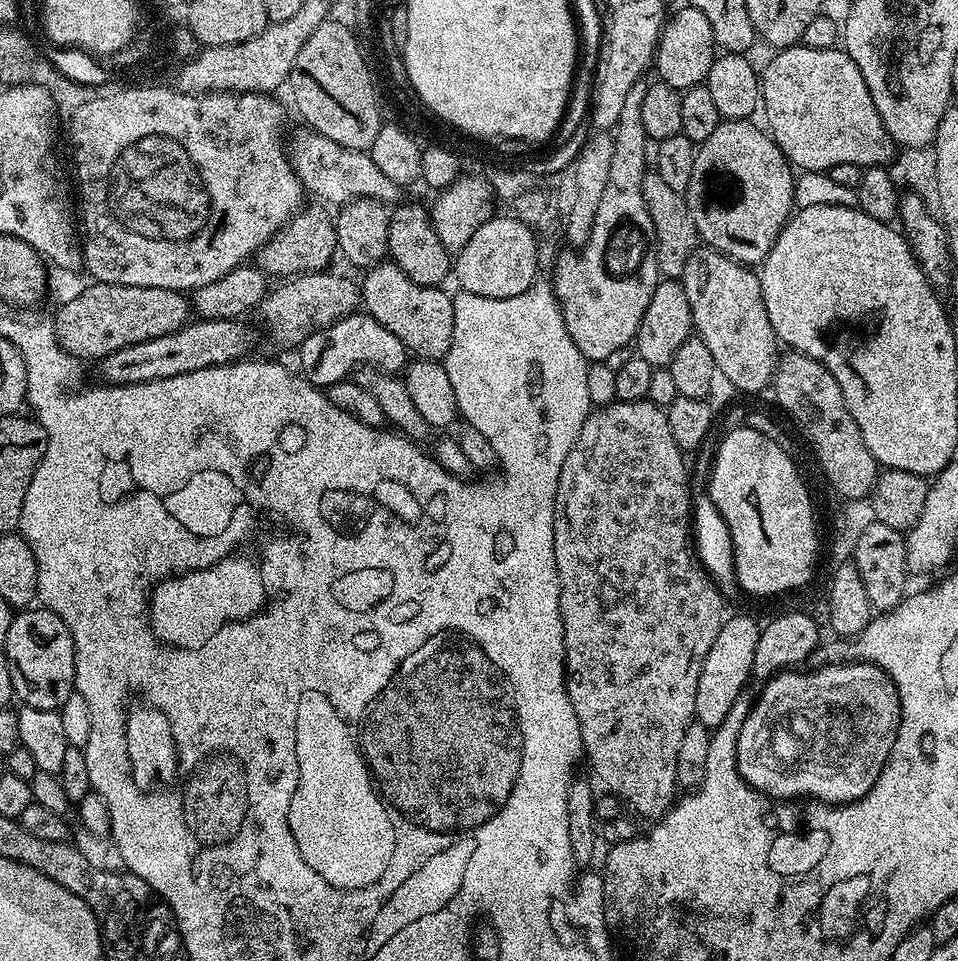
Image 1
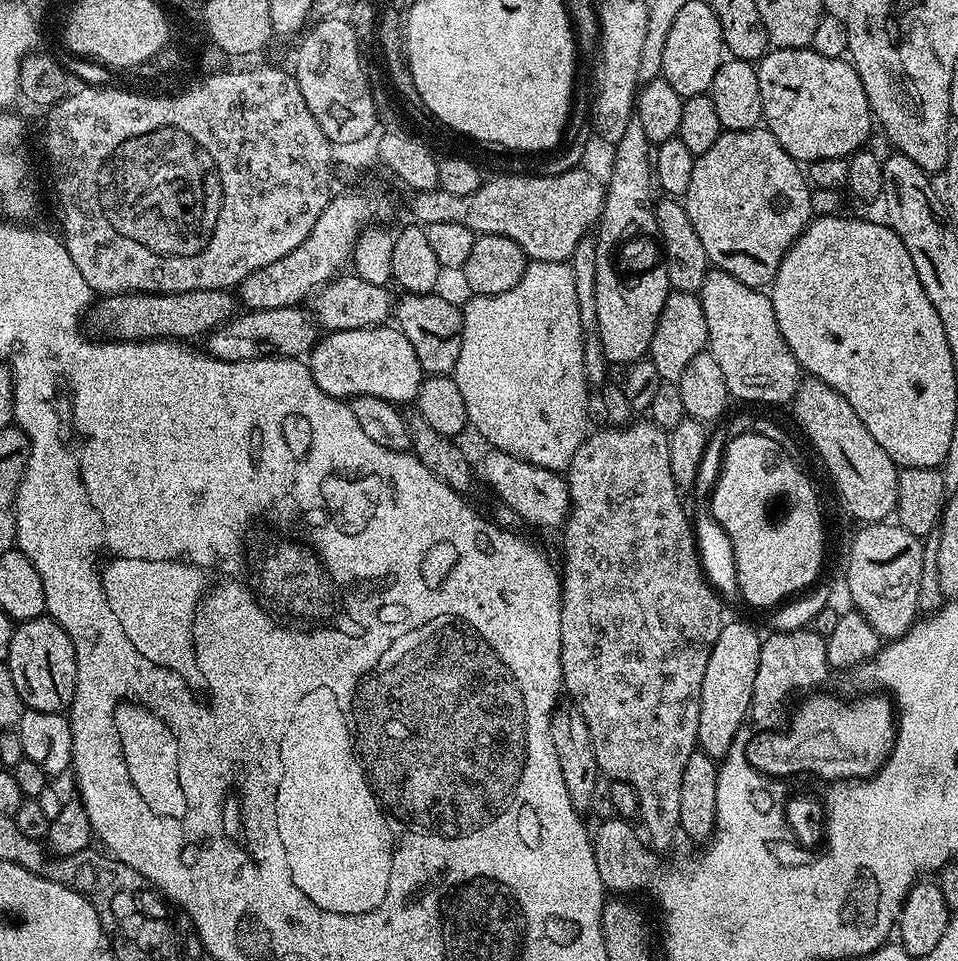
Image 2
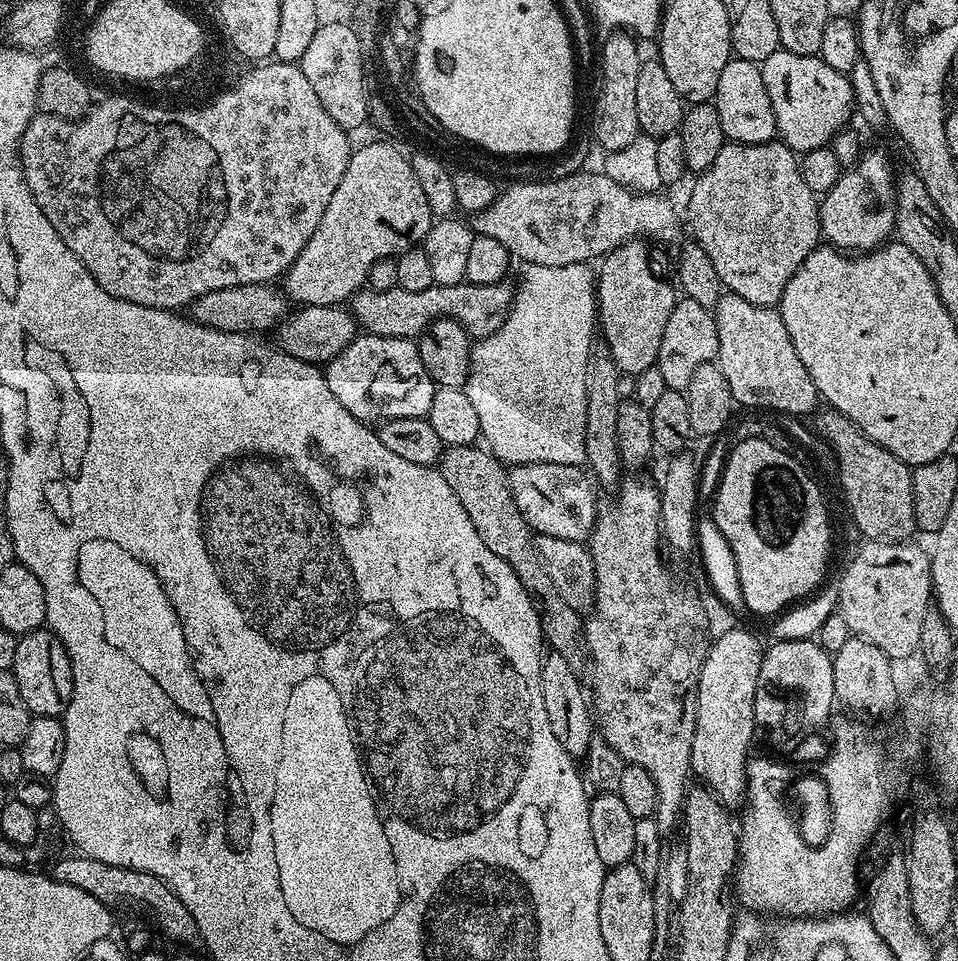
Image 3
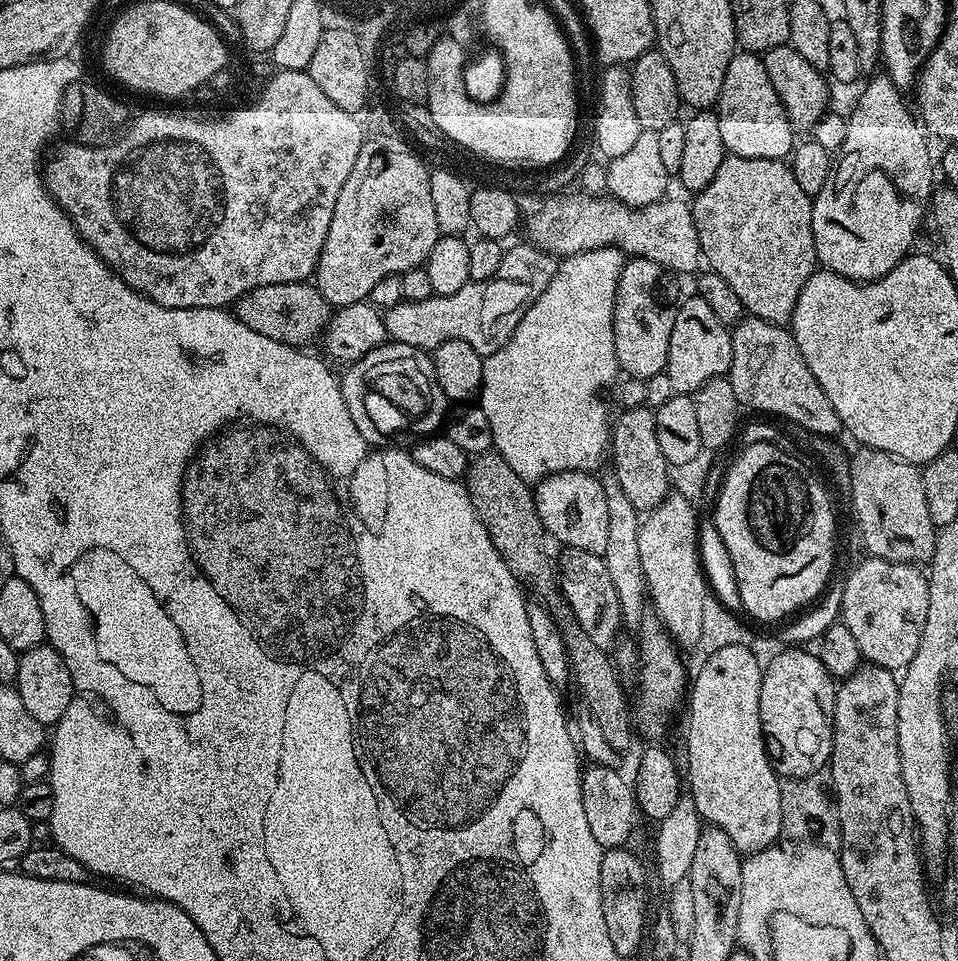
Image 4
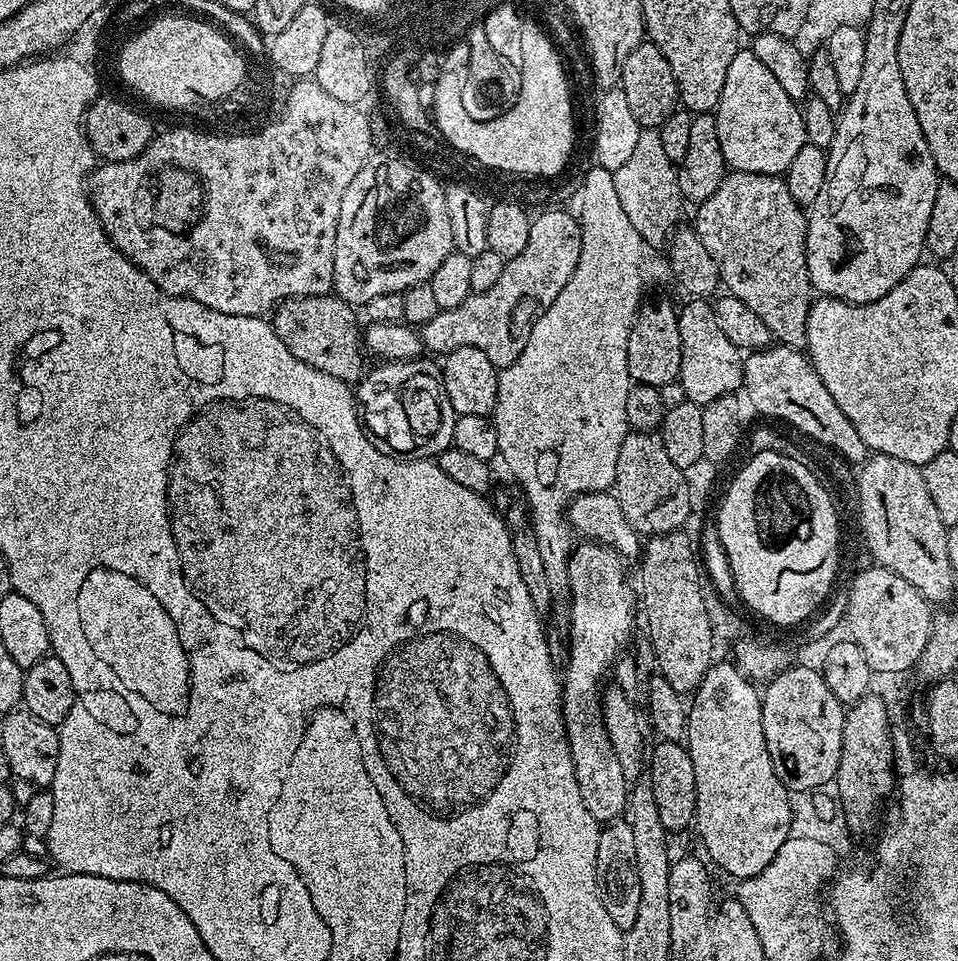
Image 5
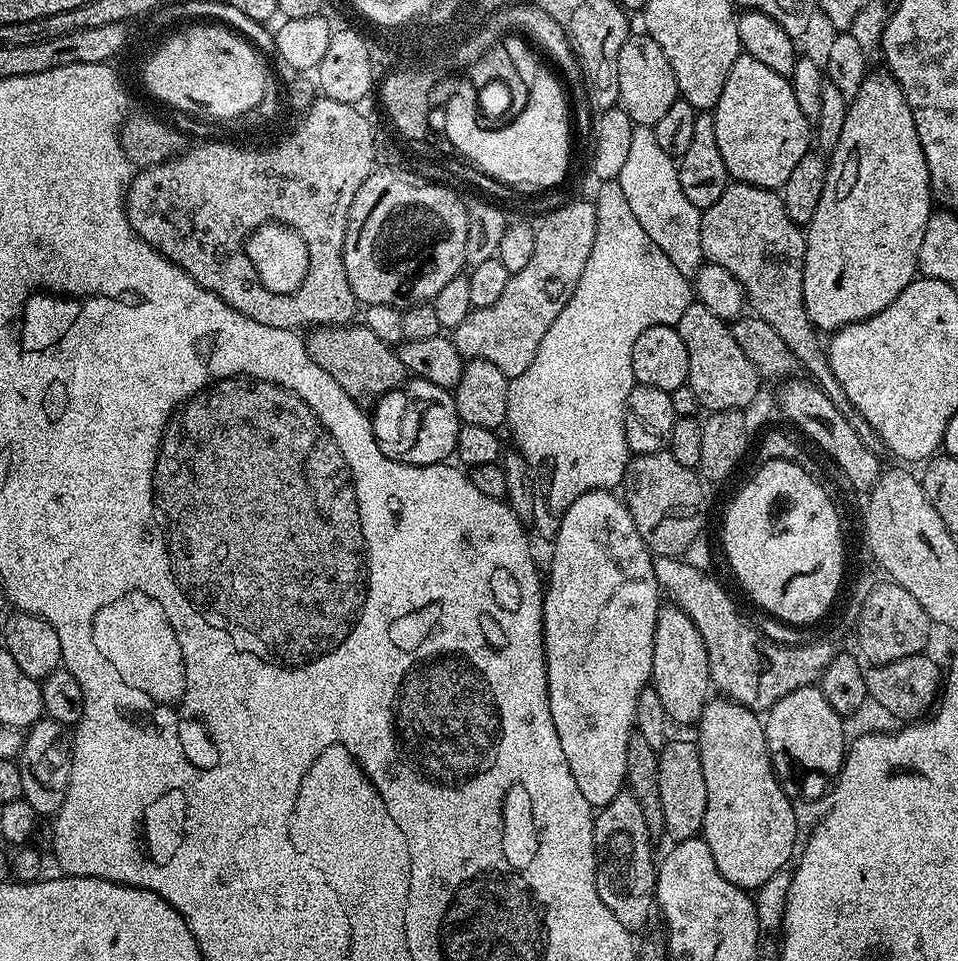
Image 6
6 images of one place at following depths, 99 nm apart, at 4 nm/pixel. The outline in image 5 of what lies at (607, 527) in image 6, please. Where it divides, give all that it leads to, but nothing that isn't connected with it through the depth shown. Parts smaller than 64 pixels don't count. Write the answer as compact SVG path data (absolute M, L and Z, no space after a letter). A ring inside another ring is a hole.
M580 542L573 547L569 558L570 590L573 591L573 622L568 640L568 663L562 668L562 711L564 729L568 735L570 754L574 762L574 774L578 778L578 790L586 810L597 822L619 820L627 806L630 782L622 778L622 769L618 767L618 758L610 746L606 726L602 716L602 685L604 675L608 676L614 657L621 651L624 643L634 636L632 623L638 620L638 596L634 584L628 581L628 572L624 569L625 557L614 548L599 542Z

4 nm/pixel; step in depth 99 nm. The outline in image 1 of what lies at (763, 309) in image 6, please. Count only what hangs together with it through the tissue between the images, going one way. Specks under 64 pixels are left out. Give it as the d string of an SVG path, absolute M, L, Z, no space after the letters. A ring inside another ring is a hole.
M721 119L718 130L714 130L714 134L710 134L710 138L706 138L706 142L699 144L696 149L694 174L690 174L690 186L686 193L697 237L707 247L745 266L759 266L764 263L796 203L793 165L789 164L771 135L761 125L760 129L752 123L751 119Z

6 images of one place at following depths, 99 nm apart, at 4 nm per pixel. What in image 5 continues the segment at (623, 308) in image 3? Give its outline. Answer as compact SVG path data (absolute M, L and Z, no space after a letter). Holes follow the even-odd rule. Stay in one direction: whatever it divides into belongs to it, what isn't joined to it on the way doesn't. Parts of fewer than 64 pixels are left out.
M652 296L640 301L640 311L626 346L626 362L633 381L661 388L680 379L682 338L678 334L678 308L664 296Z

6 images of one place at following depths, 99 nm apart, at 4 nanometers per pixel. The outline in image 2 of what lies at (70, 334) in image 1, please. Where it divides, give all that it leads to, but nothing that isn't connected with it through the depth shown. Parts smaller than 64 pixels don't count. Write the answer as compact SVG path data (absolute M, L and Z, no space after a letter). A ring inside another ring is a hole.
M215 288L214 290L186 290L185 292L122 292L104 294L93 303L90 309L92 324L101 332L99 335L114 340L179 340L192 342L195 336L207 337L220 324L232 319L238 312L238 300L231 291Z

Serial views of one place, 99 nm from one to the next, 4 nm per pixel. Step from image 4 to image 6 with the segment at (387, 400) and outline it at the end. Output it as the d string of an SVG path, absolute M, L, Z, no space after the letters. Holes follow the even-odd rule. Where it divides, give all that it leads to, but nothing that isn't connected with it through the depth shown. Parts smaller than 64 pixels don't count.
M412 378L395 392L387 392L381 400L377 400L374 411L370 416L372 429L380 441L381 450L388 456L397 457L406 464L443 464L455 453L461 422L460 415L456 413L455 395L449 389L434 386L434 382L429 380Z

